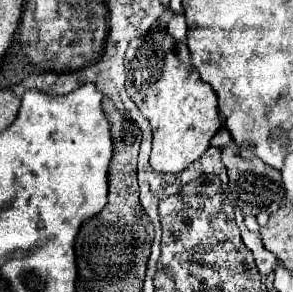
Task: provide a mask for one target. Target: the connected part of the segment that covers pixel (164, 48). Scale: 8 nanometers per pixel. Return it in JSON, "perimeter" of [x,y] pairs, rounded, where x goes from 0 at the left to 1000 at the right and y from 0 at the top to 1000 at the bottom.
{"perimeter":[[[509,106],[495,127],[454,134],[420,216],[433,243],[433,318],[522,449],[522,586],[549,599],[618,592],[713,510],[727,462],[754,435],[741,332],[720,291],[686,277],[679,243],[652,223],[638,154],[597,140],[577,113]]]}

